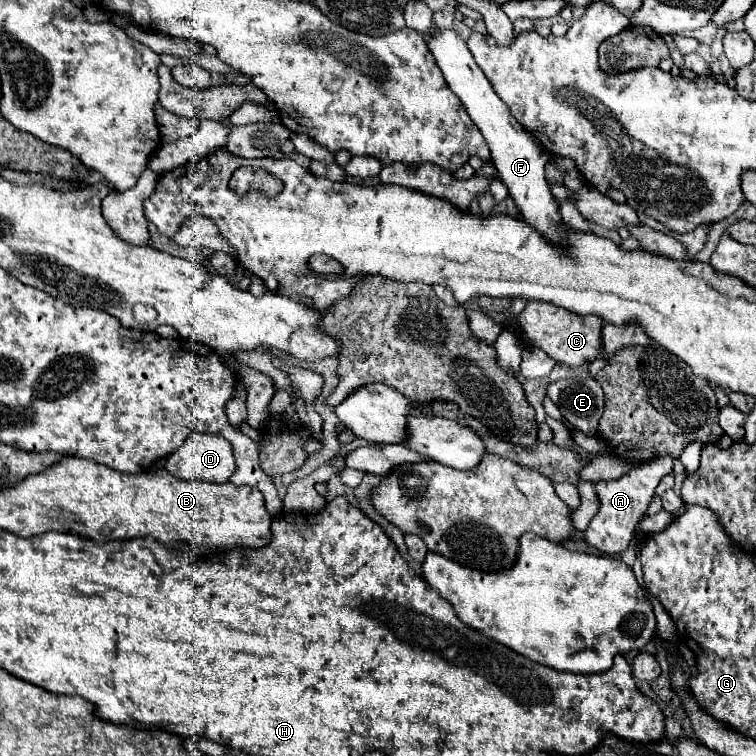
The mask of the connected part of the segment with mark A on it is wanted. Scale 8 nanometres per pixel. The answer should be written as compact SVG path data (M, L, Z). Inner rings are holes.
M663 455L663 457L655 457L647 463L641 463L639 467L635 467L633 471L629 471L627 475L623 475L621 479L613 479L613 481L597 481L595 483L595 491L597 491L597 499L599 499L599 511L597 515L591 519L589 527L585 529L585 543L593 549L597 549L603 555L609 557L619 557L619 553L623 553L637 529L637 523L641 521L641 517L645 515L653 495L655 495L655 487L659 485L659 481L669 475L673 471L673 463L675 459L683 457L671 457L671 455Z

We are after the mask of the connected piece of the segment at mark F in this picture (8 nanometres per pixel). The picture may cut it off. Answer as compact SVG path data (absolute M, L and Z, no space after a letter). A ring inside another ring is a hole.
M435 31L431 41L427 43L447 85L451 91L461 99L463 107L467 109L473 123L479 127L481 135L485 137L489 149L491 149L491 161L497 167L499 179L507 185L509 195L515 199L523 219L529 223L535 223L535 227L547 235L551 241L555 241L555 235L559 235L557 225L561 223L559 217L559 203L549 193L547 179L543 175L545 163L547 163L547 151L541 147L541 143L521 127L521 123L509 113L509 109L501 103L501 99L495 95L489 79L475 63L471 51L467 49L467 43L453 31Z

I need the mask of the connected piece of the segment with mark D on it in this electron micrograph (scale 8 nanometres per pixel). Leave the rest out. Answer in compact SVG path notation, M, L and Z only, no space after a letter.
M191 433L187 441L167 457L165 469L183 479L199 479L199 481L213 481L213 483L227 483L229 477L235 473L235 455L233 447L227 439L215 437L215 435L201 435L201 433Z

